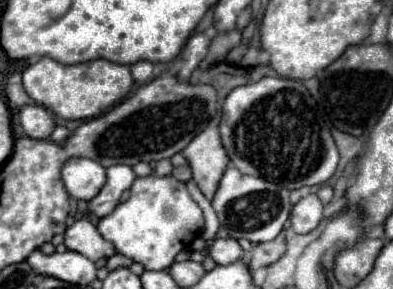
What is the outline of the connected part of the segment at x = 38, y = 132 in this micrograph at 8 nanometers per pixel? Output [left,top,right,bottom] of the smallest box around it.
[20,104,56,140]

